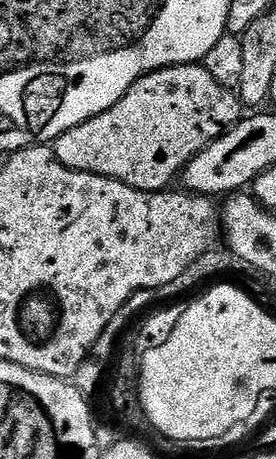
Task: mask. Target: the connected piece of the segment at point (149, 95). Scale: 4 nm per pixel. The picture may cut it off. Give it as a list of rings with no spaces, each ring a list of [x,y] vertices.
[[[202,64],[167,66],[142,75],[106,112],[62,132],[54,149],[66,168],[113,178],[139,190],[168,190],[190,162],[241,117],[239,93],[218,84]]]

